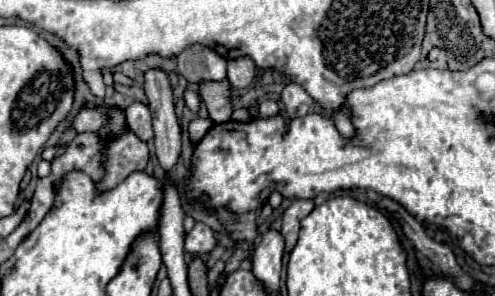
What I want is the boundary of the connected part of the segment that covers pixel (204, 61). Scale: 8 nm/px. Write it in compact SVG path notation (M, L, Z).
M193 44L177 56L177 68L189 82L201 80L223 80L227 76L227 60L215 50Z

